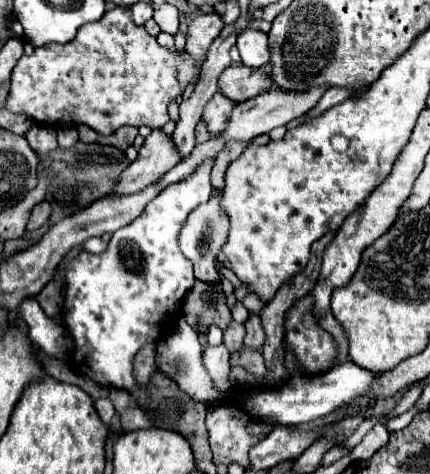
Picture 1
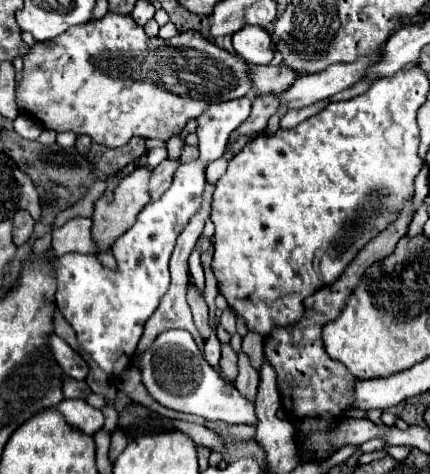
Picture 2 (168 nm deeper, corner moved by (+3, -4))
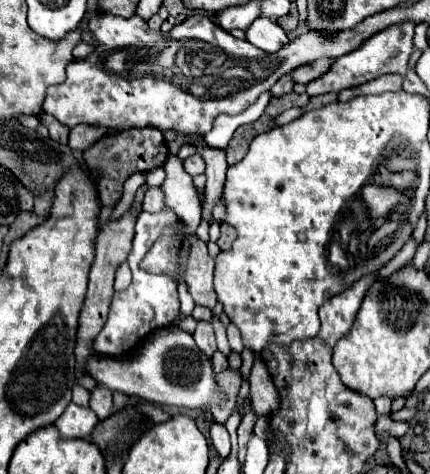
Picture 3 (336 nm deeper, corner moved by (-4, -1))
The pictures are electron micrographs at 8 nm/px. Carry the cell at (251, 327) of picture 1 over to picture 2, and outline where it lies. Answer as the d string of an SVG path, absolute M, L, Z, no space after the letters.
M239 353L239 375L237 375L233 385L245 399L255 401L255 393L259 387L259 373L251 367L245 353Z

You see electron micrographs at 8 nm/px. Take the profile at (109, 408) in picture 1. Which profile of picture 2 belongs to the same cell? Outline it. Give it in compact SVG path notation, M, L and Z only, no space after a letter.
M63 399L57 409L61 411L61 415L65 417L67 425L85 433L85 435L93 435L99 427L103 427L103 413L99 409L93 409L91 405L87 405L81 399Z

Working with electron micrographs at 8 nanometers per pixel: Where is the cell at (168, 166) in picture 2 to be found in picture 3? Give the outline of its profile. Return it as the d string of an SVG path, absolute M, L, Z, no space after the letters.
M152 186L146 190L144 194L144 210L148 212L158 212L164 208L164 190L162 186Z

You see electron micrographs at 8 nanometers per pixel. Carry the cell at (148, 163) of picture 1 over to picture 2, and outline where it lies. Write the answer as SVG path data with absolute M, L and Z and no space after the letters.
M137 167L129 177L125 177L125 179L117 185L113 201L107 201L105 197L101 197L101 199L95 203L95 213L93 213L93 217L91 217L91 219L93 219L91 235L93 235L93 243L97 245L97 251L99 251L99 253L111 251L113 243L117 241L117 237L121 237L127 229L133 227L135 217L137 217L139 211L149 203L149 193L147 193L149 175L151 175L151 171L149 171L147 167Z

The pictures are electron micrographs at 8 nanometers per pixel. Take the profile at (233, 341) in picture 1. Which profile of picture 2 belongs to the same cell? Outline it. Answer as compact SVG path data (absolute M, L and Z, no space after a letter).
M229 343L223 345L221 353L223 353L223 355L221 355L221 363L219 363L221 375L223 375L225 379L229 379L229 381L235 381L235 377L237 377L237 355L235 355L235 351L231 349Z

